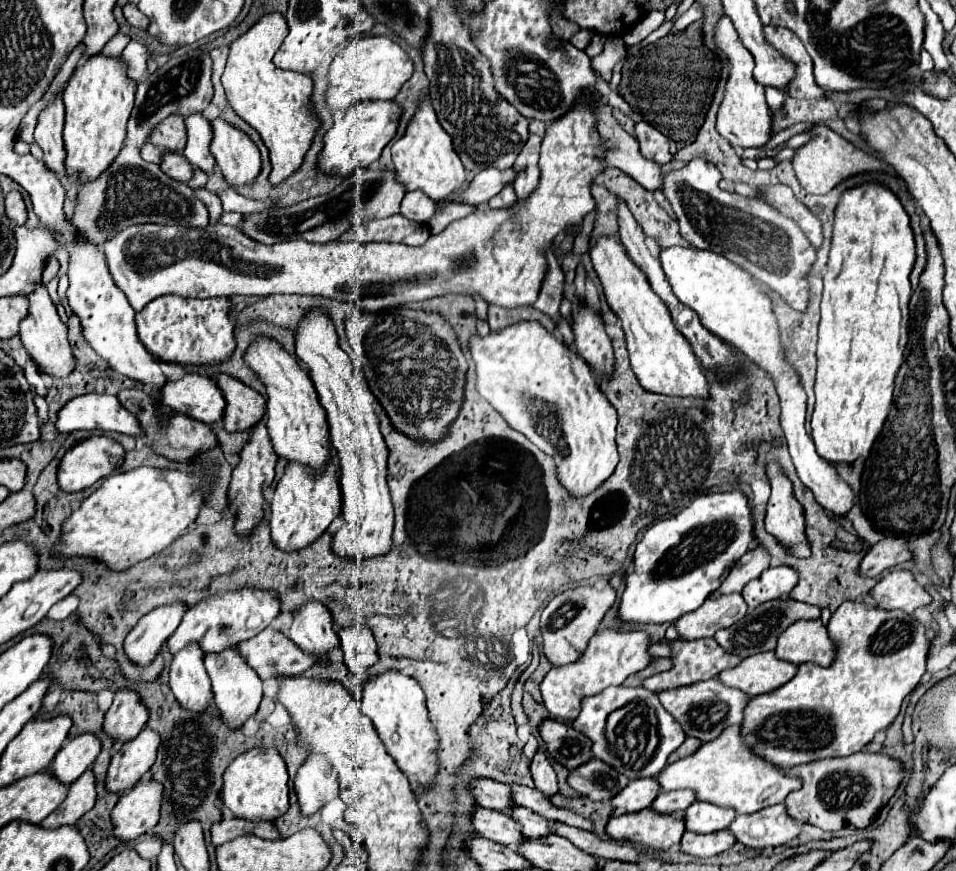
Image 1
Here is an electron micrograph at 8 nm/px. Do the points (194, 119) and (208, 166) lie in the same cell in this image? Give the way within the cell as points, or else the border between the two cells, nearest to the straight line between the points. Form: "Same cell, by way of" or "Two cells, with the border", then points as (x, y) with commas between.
Same cell, by way of (202, 147), (204, 163)

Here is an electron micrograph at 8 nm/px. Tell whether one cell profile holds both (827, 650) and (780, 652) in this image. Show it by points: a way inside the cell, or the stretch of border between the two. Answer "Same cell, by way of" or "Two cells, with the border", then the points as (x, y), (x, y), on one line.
Same cell, by way of (804, 654)

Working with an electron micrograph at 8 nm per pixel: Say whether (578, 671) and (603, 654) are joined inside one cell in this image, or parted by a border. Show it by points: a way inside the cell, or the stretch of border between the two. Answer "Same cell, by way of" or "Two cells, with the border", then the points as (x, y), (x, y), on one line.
Same cell, by way of (590, 667)

